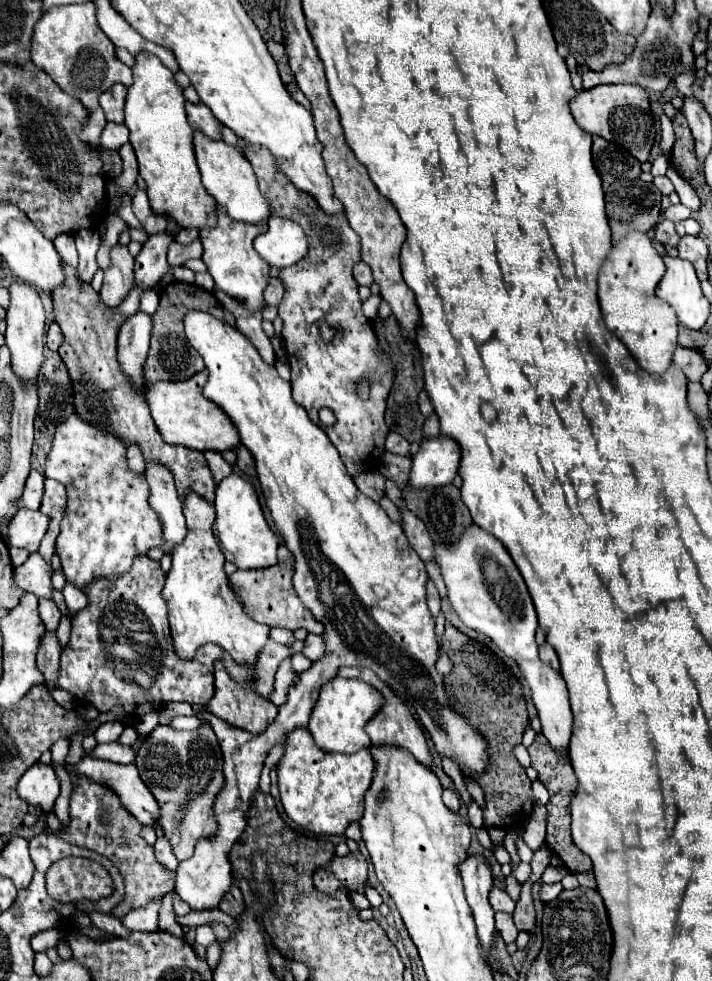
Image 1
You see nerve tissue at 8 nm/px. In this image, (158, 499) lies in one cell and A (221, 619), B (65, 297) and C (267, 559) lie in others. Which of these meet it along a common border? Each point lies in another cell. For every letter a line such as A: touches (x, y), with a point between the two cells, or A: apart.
A: touches (185, 527)
B: touches (172, 476)
C: apart

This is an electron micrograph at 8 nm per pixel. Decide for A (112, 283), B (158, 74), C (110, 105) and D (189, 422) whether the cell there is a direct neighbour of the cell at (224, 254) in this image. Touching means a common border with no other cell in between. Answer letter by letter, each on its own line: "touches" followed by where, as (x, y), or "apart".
A: apart
B: touches (216, 222)
C: apart
D: apart

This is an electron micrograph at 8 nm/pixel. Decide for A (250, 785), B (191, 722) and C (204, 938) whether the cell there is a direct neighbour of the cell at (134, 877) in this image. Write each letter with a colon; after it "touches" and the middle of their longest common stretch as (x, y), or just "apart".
A: touches (174, 881)
B: apart
C: apart

